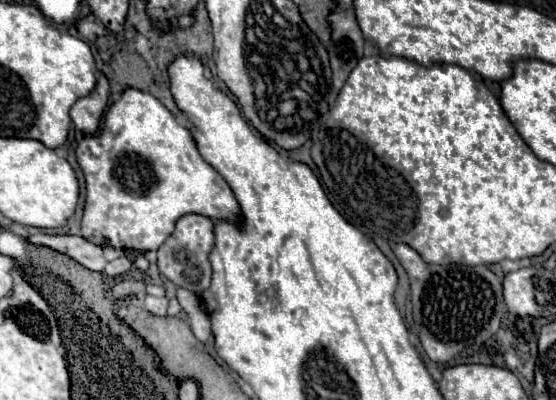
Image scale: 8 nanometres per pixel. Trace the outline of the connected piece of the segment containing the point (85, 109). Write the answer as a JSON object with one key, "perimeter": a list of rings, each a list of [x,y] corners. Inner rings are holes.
{"perimeter":[[[99,74],[95,90],[89,96],[77,100],[77,104],[71,108],[71,120],[75,128],[83,134],[99,132],[103,114],[107,110],[107,102],[109,102],[109,82],[103,74]]]}

